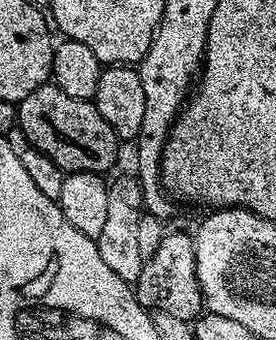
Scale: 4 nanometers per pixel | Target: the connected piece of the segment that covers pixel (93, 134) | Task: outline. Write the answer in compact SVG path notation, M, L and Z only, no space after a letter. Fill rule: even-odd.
M52 82L41 84L32 94L28 94L18 104L18 123L23 134L36 146L36 150L45 152L56 166L69 174L71 172L105 173L105 168L114 164L114 155L118 152L118 135L104 122L104 114L89 100L72 98L64 94Z

